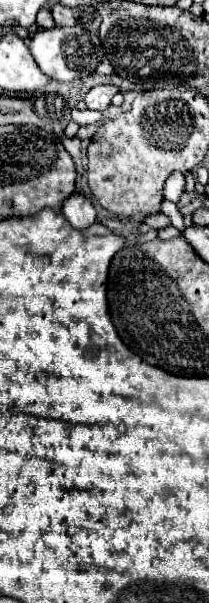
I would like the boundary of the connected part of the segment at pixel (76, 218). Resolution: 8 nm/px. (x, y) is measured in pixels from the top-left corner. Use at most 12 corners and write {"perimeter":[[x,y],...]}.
{"perimeter":[[76,191],[62,213],[76,229],[96,221],[92,201]]}

